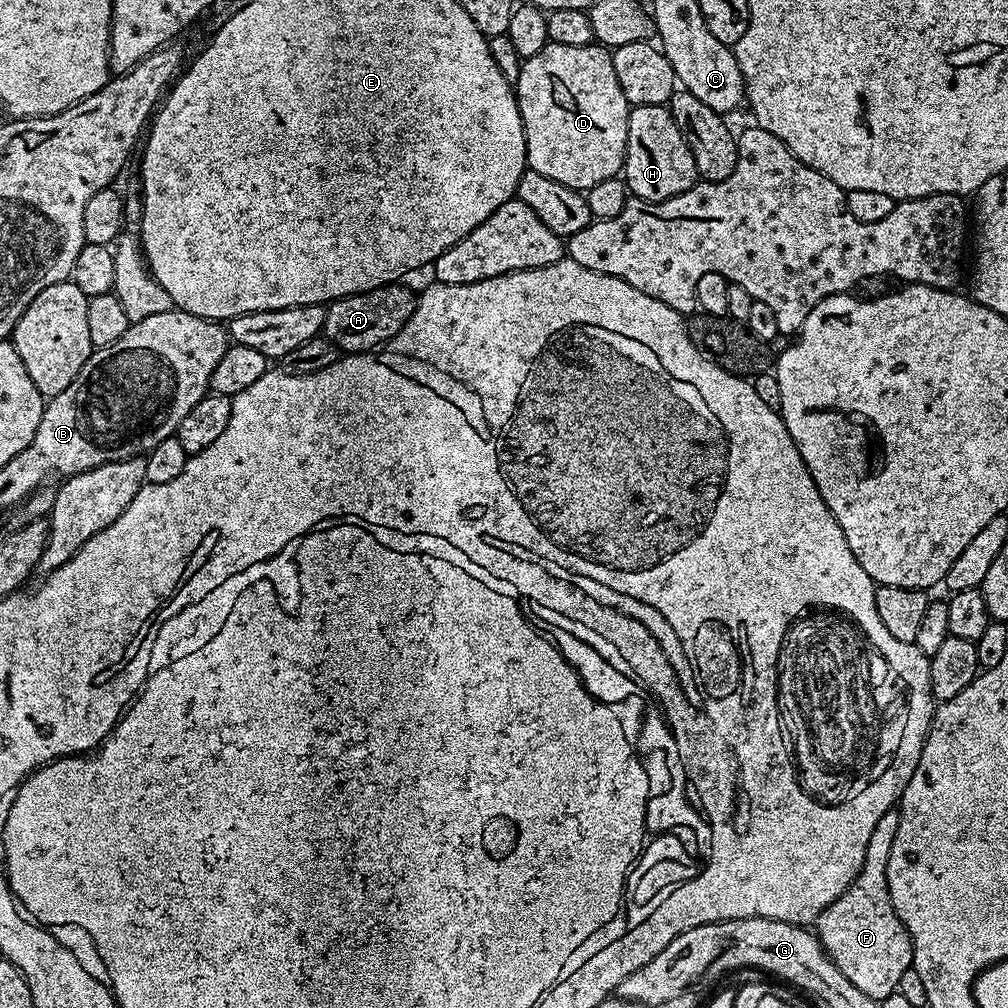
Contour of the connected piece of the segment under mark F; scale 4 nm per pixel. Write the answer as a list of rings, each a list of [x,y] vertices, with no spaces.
[[[899,811],[882,814],[882,822],[874,826],[872,843],[866,846],[866,858],[856,881],[829,908],[822,910],[814,922],[816,937],[838,970],[842,970],[862,994],[879,1001],[899,989],[902,974],[914,964],[912,939],[908,927],[896,917],[886,878],[890,844],[899,829]]]

